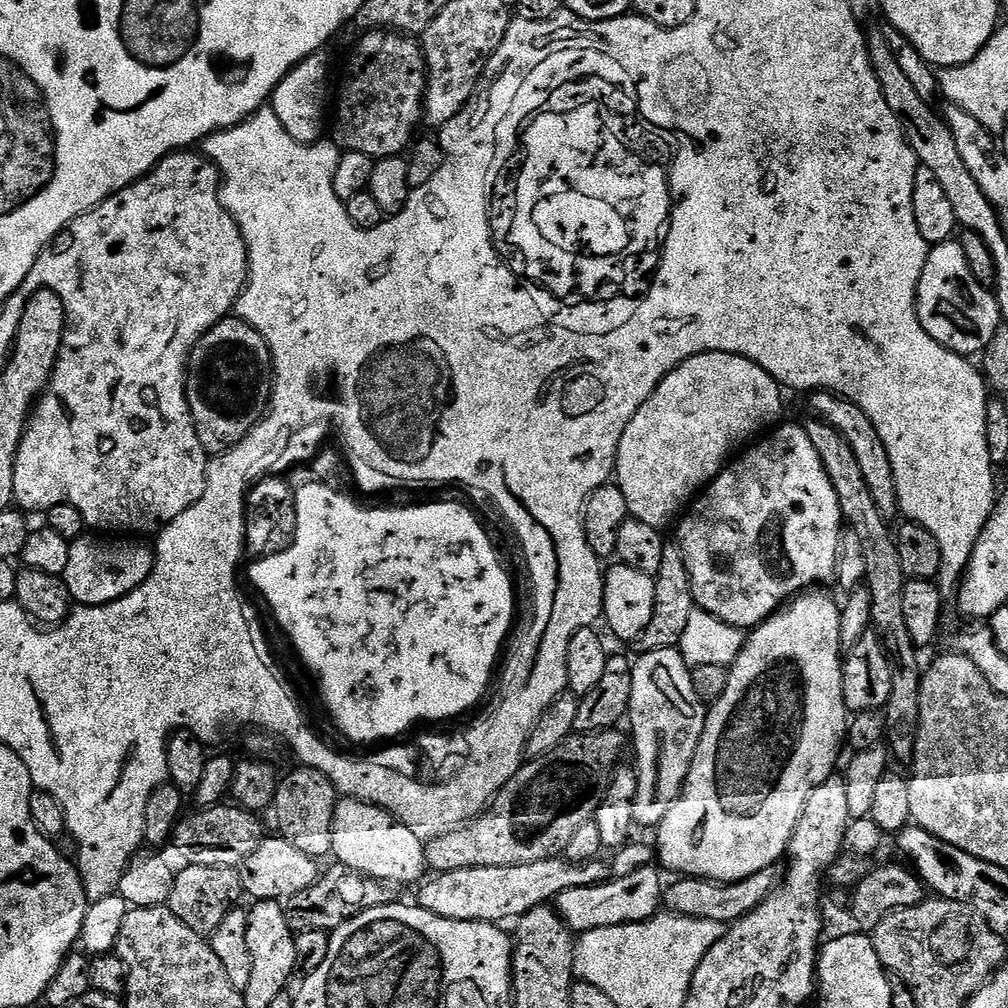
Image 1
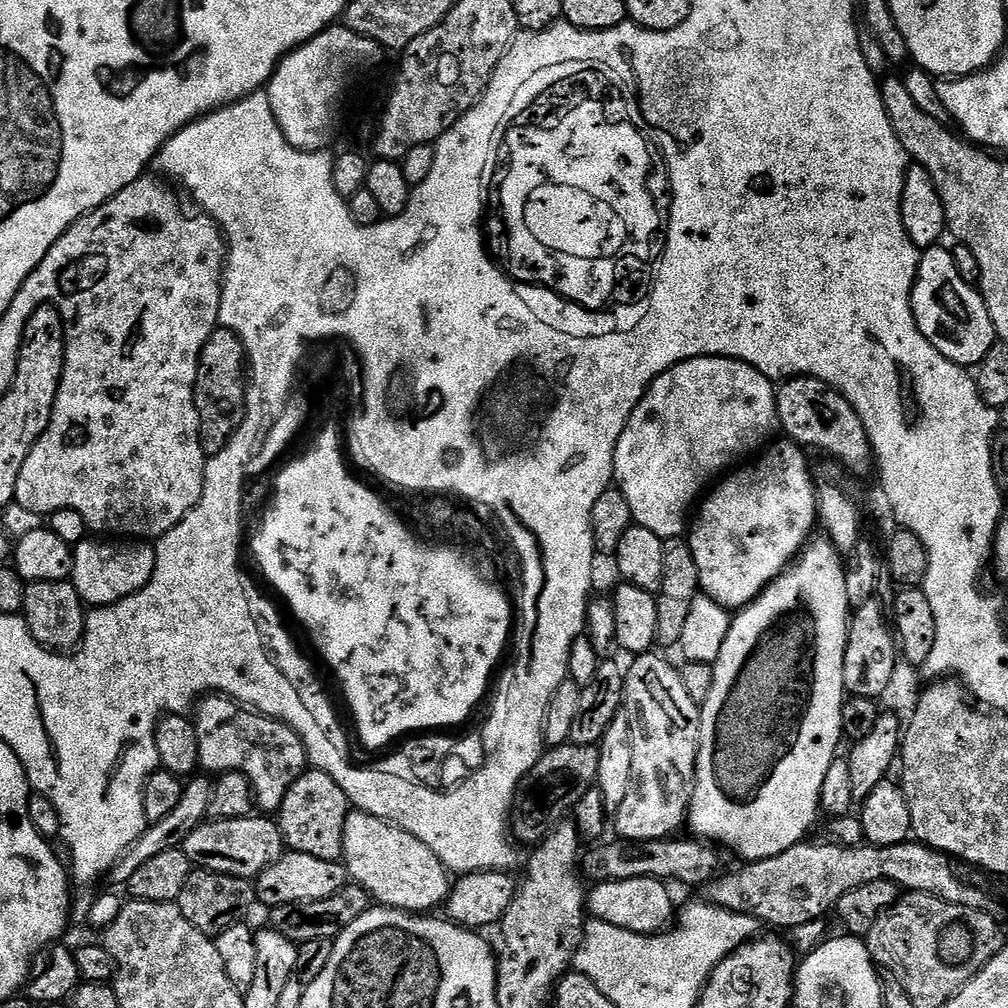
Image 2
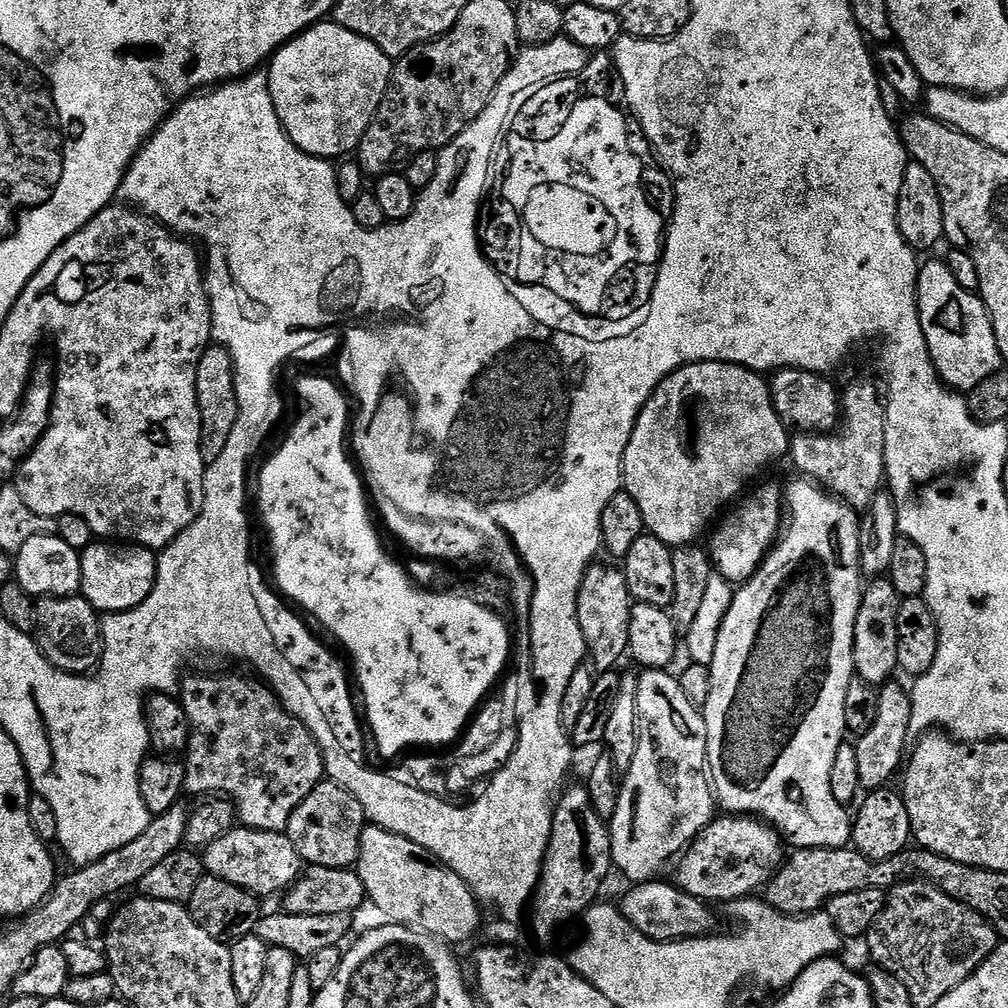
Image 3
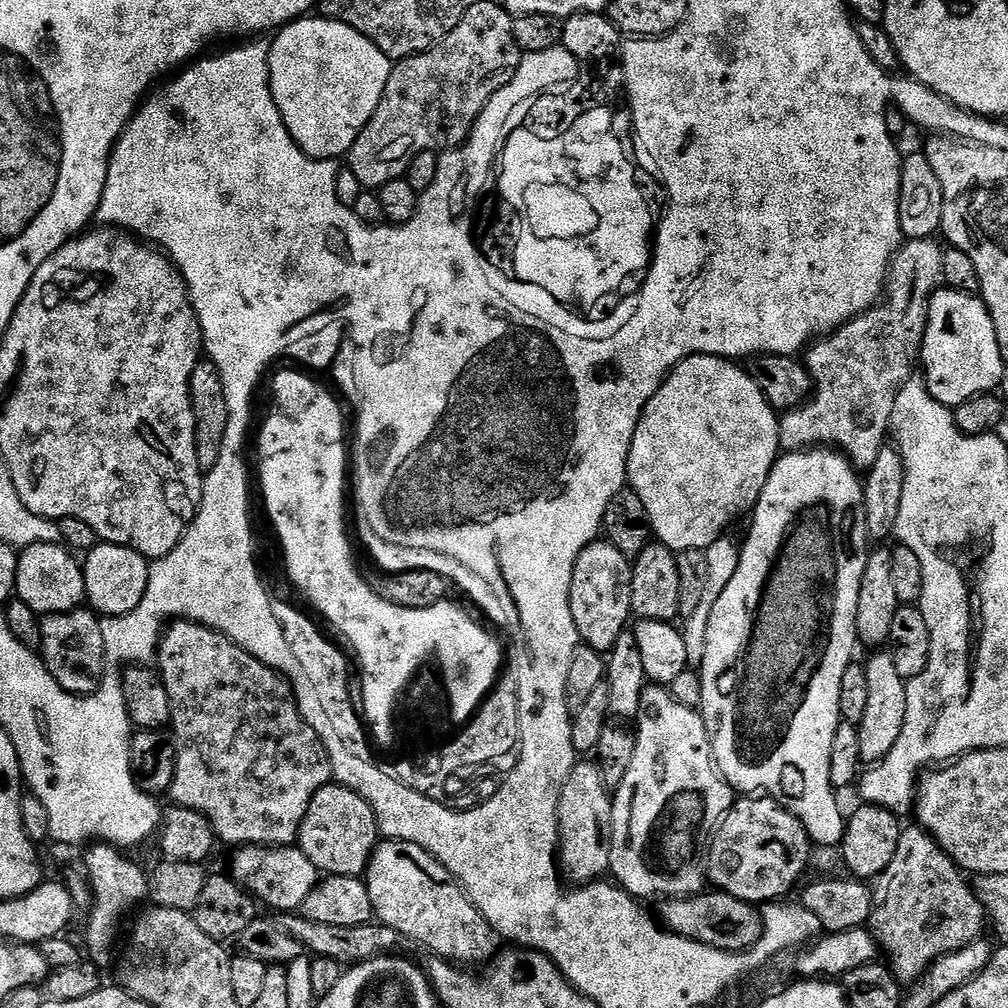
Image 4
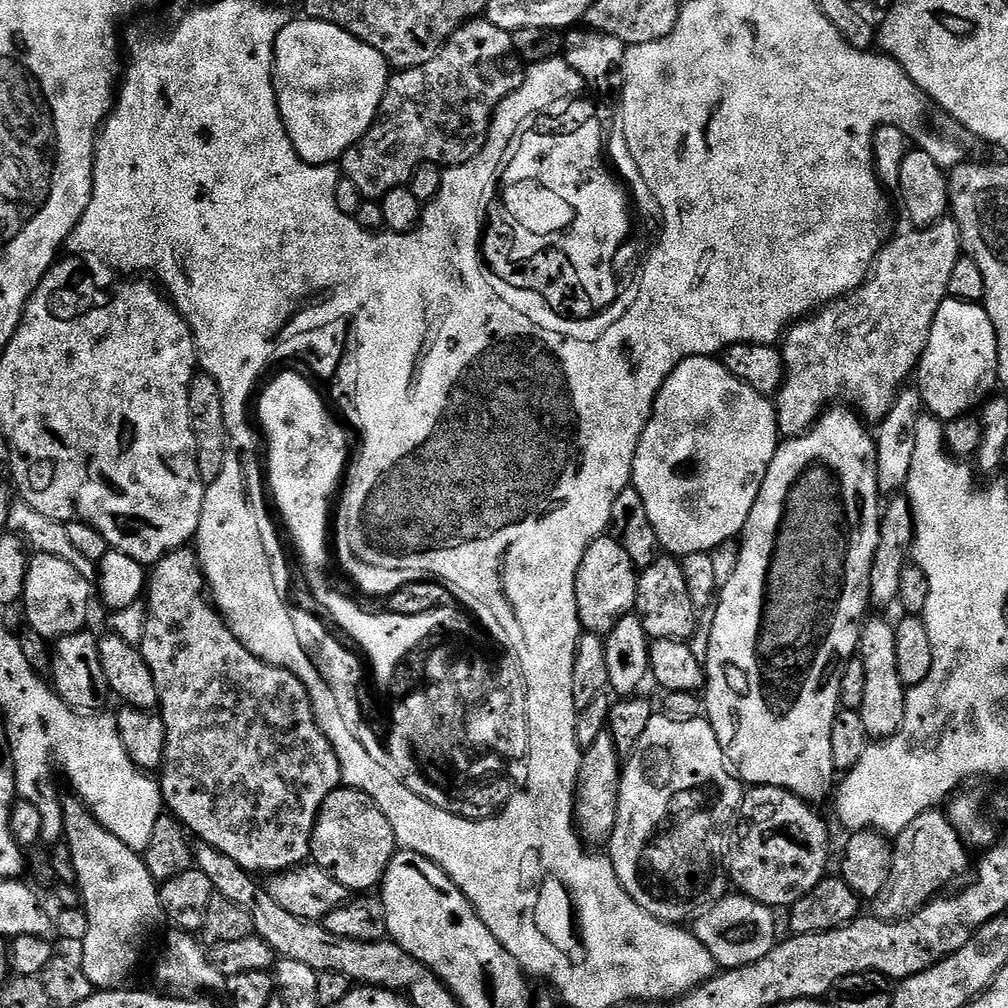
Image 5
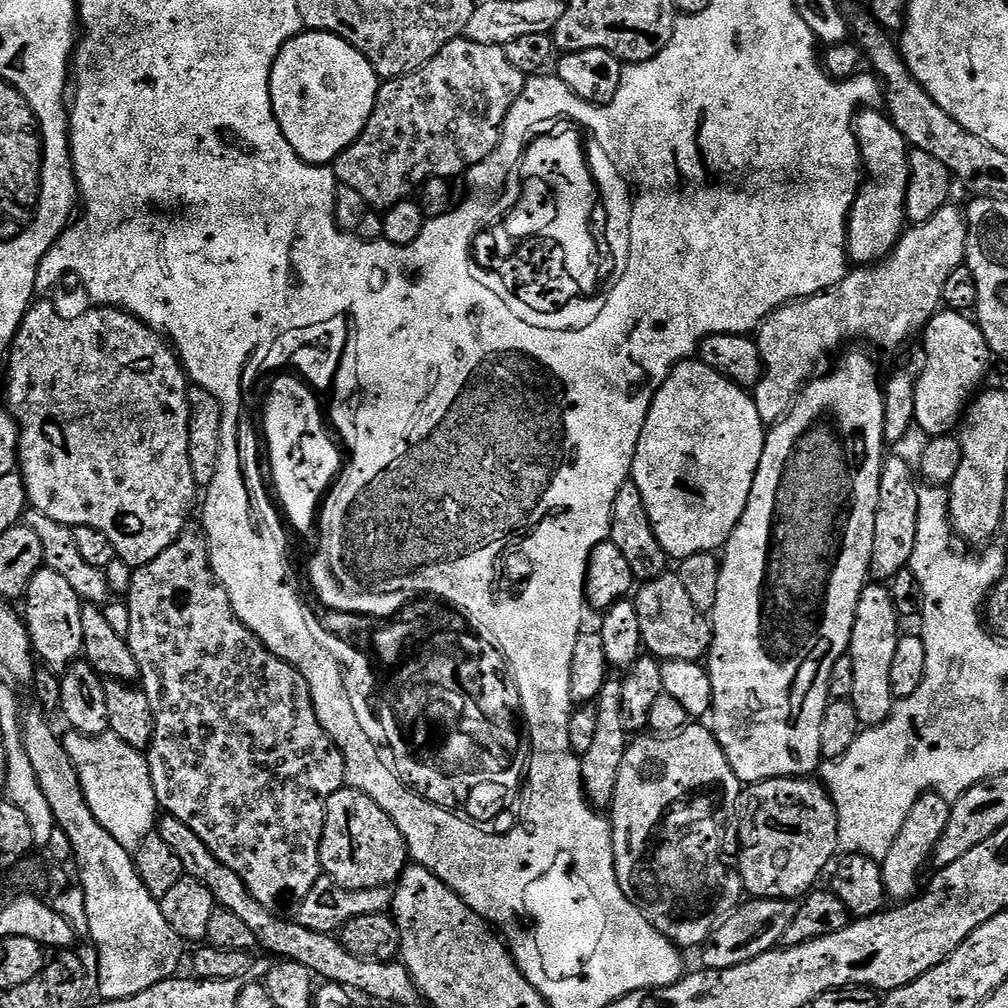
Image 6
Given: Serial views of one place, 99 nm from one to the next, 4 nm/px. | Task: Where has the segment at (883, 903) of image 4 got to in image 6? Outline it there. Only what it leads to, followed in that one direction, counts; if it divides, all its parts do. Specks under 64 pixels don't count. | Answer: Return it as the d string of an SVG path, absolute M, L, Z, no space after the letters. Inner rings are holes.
M924 792L918 802L906 814L906 822L902 822L902 830L898 838L894 838L894 846L890 846L890 854L882 862L884 869L884 891L893 901L907 902L917 895L921 887L920 871L924 863L929 863L930 857L935 853L936 843L942 838L942 830L946 830L946 822L950 822L952 804L942 798L937 792Z

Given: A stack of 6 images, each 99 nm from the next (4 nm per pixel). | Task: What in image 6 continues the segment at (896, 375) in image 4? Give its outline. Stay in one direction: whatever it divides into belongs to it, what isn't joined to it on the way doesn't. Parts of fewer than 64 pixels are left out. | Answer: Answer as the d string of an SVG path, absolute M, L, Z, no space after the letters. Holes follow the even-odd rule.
M949 202L934 218L911 225L891 254L871 266L856 266L842 282L817 296L805 296L784 304L760 323L754 339L760 351L760 380L754 389L758 414L765 426L779 424L800 396L804 385L817 375L816 367L831 352L839 353L847 340L869 340L880 348L900 348L912 335L923 333L932 317L941 311L946 281L965 263L968 255L968 221L965 213Z

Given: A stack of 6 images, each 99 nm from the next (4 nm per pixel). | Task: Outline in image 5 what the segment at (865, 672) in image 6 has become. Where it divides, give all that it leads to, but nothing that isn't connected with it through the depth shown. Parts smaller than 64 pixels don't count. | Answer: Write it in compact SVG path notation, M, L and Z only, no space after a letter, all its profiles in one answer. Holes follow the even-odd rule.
M865 619L860 629L858 658L866 670L860 717L866 726L866 734L873 741L879 742L893 736L904 721L904 697L906 685L898 678L898 657L894 647L896 629L884 620Z

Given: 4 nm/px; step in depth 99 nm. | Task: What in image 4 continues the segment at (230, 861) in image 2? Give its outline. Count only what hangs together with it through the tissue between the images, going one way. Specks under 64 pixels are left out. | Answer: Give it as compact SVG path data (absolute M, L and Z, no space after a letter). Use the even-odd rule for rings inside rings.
M245 844L237 847L232 856L230 875L245 892L252 893L257 901L277 908L280 914L292 914L303 909L306 898L320 883L322 873L306 858L299 846L269 846L266 844Z

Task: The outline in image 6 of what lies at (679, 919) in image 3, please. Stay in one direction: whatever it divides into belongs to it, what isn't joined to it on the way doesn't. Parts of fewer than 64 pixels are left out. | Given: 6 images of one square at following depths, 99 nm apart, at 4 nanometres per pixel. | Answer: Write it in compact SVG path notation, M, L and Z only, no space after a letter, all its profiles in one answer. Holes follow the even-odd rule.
M749 899L736 911L720 921L712 931L712 937L703 945L704 968L733 968L742 962L750 962L763 952L770 952L783 941L786 926L790 926L794 908L787 900Z

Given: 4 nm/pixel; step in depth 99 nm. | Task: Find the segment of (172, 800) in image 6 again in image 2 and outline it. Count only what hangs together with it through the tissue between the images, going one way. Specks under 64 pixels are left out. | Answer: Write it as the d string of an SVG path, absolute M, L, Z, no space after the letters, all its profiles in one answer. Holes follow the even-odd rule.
M209 694L197 703L194 709L194 723L196 725L196 745L198 746L199 767L208 774L222 772L241 772L252 787L254 804L261 813L279 813L286 792L303 772L309 771L310 765L306 746L302 746L302 738L290 730L282 722L264 716L260 712L246 710L244 705L237 704L235 700L219 694Z

